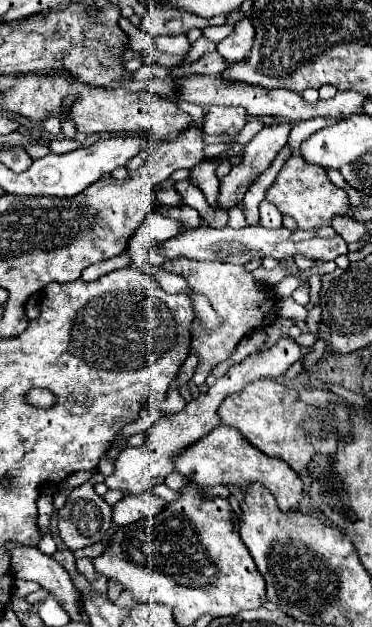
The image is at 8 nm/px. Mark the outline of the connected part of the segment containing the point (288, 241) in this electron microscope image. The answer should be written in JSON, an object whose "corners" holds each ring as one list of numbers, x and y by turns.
{"corners":[[245,226,245,228,193,228,183,232,181,236,169,238,161,254,165,258,191,258,191,260,219,260,219,262,229,262,229,264,247,264,251,260,259,260,265,256,271,256,275,260,285,260,285,258,295,258,297,254,325,262,325,260,335,260,339,254,347,254,347,244,345,240,331,228,331,226,321,226,313,230,289,230,285,226,281,228,265,228,265,226]]}

